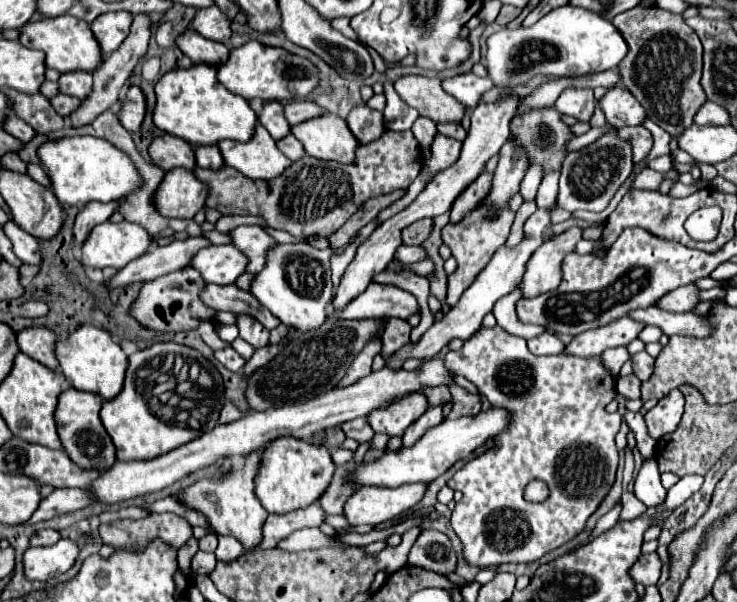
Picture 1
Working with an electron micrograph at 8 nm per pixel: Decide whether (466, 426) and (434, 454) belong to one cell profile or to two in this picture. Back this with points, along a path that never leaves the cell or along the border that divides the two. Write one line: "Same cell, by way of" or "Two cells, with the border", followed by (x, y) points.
Same cell, by way of (450, 442)

